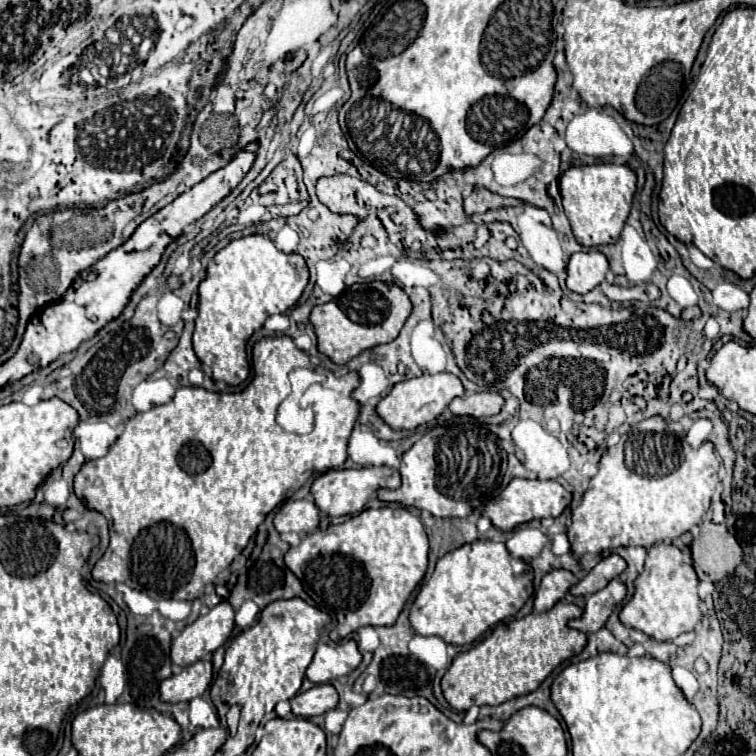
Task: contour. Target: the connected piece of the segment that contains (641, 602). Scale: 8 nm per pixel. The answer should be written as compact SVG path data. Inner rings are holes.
M657 544L647 550L645 570L635 580L635 594L623 606L619 618L625 626L637 628L655 640L673 640L683 632L691 632L701 620L697 574L673 544Z

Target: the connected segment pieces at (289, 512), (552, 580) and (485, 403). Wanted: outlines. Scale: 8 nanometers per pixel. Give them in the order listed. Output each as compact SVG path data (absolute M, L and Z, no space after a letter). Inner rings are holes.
M287 500L273 520L279 532L313 532L319 526L319 510L313 500Z
M551 570L545 574L541 588L535 594L535 612L547 612L553 608L577 582L577 576L569 570Z
M477 392L477 394L469 394L463 398L455 398L449 404L449 410L457 416L473 416L473 418L481 418L481 416L495 416L501 412L505 400L501 394L497 392Z

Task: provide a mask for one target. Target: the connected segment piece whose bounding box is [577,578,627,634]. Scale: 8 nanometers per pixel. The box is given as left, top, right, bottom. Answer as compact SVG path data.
M619 578L611 580L603 590L599 590L587 598L585 612L579 618L581 624L577 624L577 628L583 630L585 634L601 630L605 626L607 618L611 616L613 608L619 602L623 602L625 596L627 596L627 586Z

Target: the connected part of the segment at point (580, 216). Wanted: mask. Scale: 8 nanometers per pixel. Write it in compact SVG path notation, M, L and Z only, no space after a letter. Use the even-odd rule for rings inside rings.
M593 164L593 166L571 166L559 180L563 196L563 208L571 222L573 234L581 246L613 244L629 216L631 200L635 194L637 176L629 166L617 164Z

